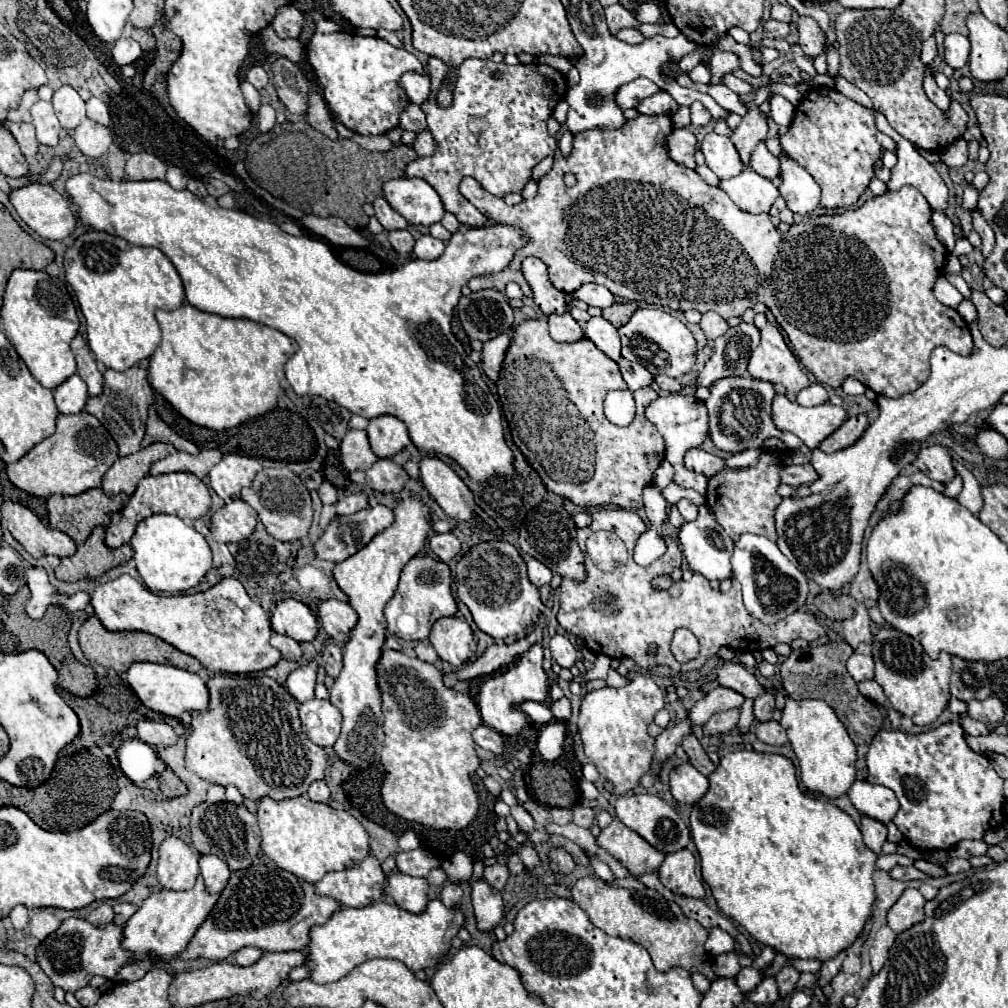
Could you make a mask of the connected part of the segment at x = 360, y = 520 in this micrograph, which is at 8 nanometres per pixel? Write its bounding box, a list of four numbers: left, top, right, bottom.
[314,504,394,564]

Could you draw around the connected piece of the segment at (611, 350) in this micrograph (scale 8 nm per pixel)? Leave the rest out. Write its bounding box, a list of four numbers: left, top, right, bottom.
[584,316,620,362]

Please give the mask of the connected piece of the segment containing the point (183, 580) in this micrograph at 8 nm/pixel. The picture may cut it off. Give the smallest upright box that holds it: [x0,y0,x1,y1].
[130,514,212,594]

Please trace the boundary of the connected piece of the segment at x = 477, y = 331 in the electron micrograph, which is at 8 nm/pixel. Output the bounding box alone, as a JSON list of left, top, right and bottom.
[458,288,514,342]

